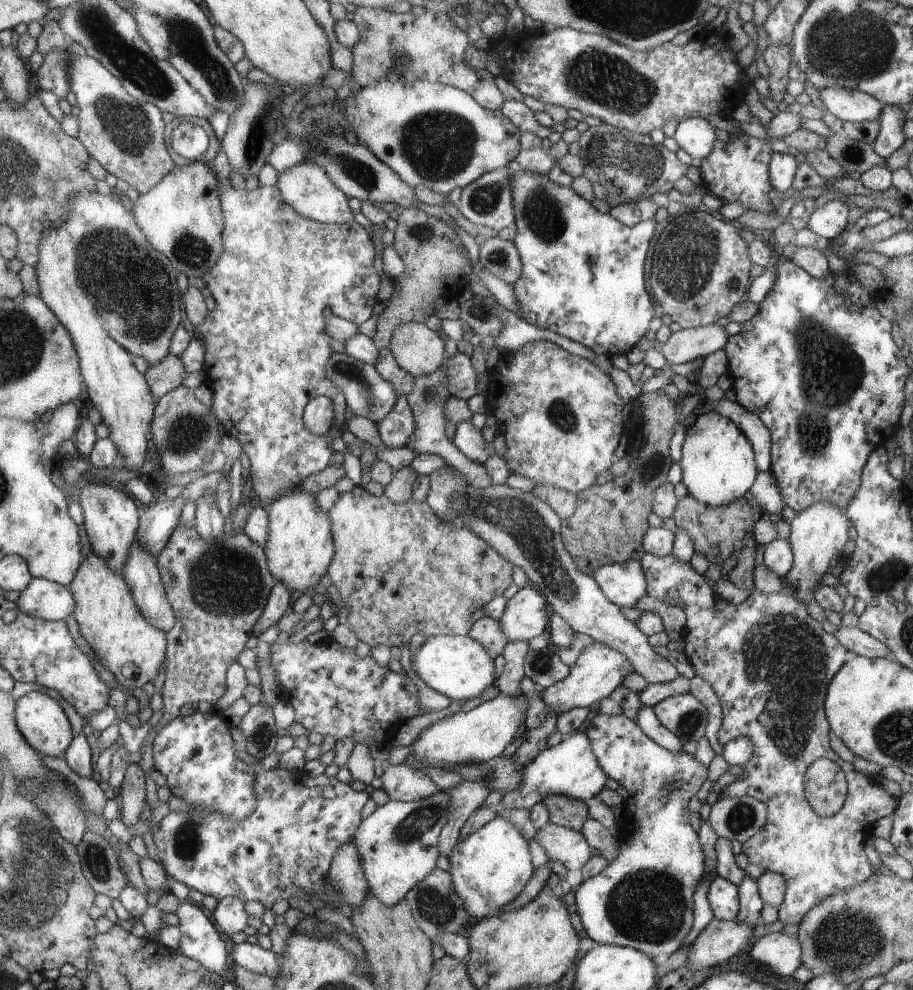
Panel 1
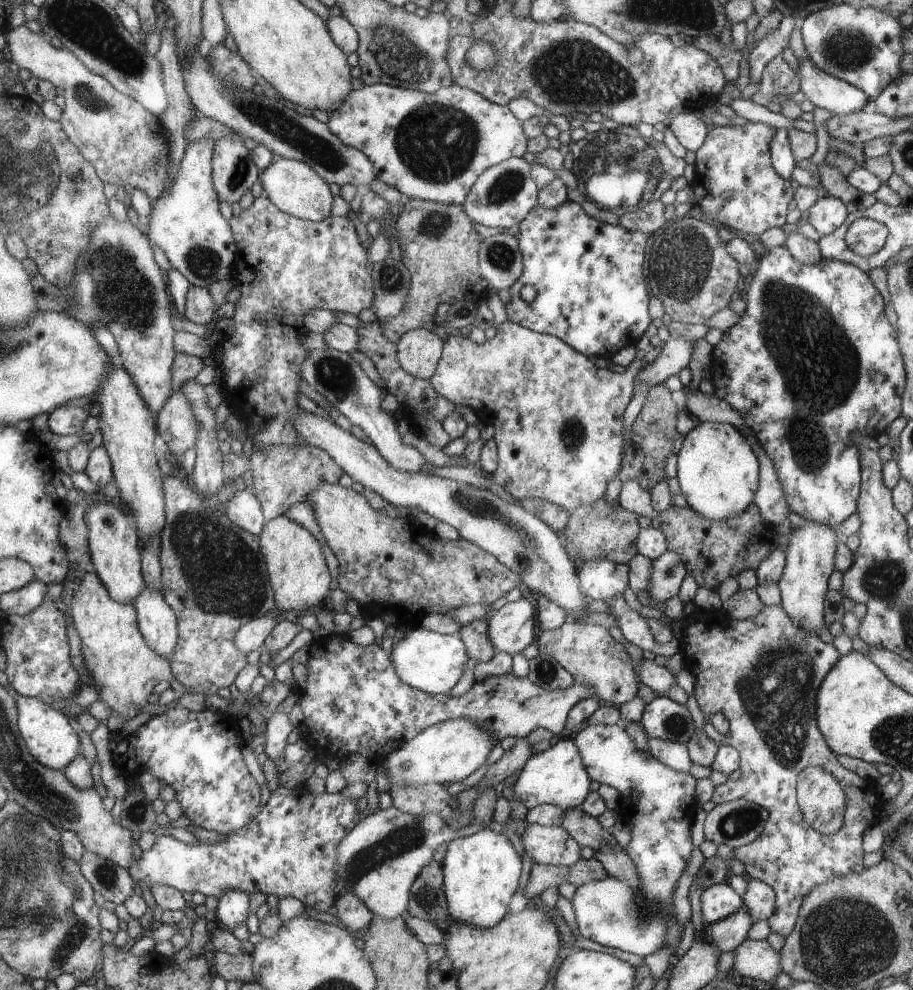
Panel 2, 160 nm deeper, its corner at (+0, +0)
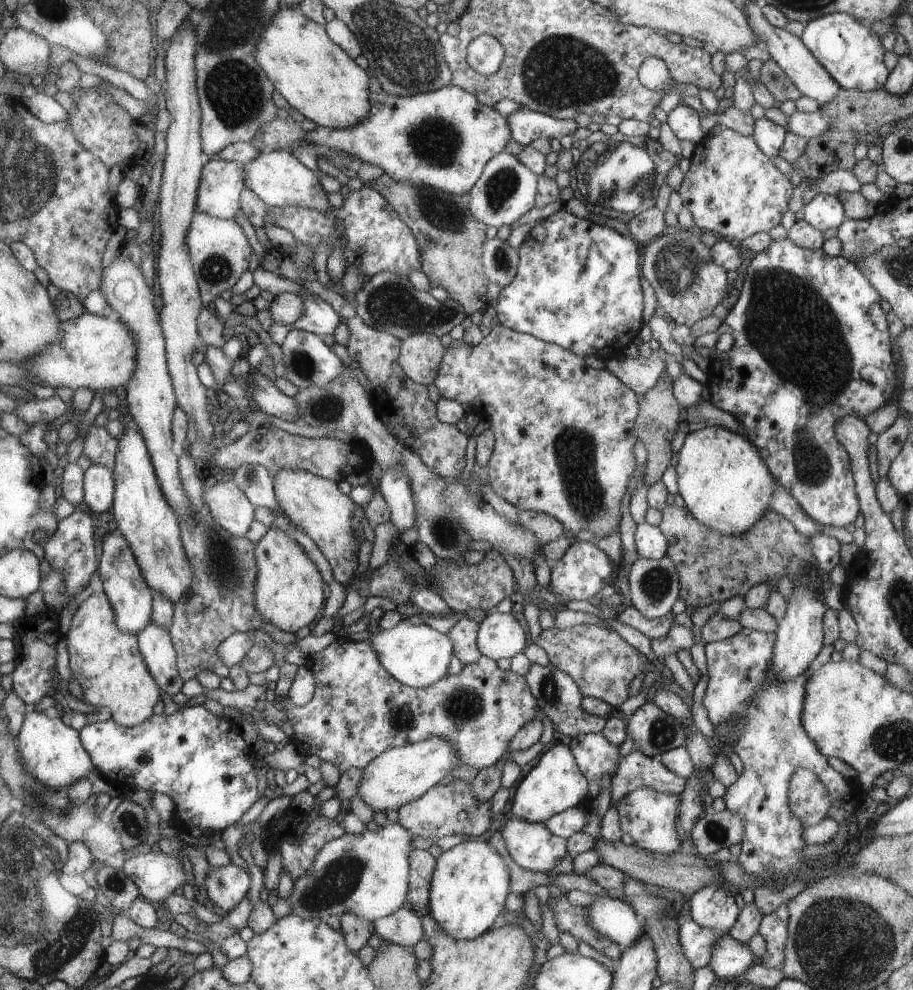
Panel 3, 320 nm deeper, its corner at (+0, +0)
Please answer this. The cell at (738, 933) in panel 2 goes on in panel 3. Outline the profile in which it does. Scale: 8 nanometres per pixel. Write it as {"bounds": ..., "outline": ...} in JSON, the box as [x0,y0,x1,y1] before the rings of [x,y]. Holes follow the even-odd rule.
{"bounds":[678,919,724,972],"outline":[[[689,919],[682,921],[678,931],[678,940],[682,946],[682,954],[688,958],[688,963],[694,972],[708,966],[716,942],[724,935],[724,932],[718,932],[718,930],[702,928],[700,924]]]}

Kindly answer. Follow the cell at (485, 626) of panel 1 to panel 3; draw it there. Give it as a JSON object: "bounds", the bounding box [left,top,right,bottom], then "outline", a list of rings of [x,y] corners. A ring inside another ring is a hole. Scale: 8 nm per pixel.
{"bounds":[447,616,482,665],"outline":[[[463,616],[447,633],[448,638],[454,642],[454,657],[464,665],[474,664],[482,658],[482,652],[477,644],[479,628],[480,624]]]}

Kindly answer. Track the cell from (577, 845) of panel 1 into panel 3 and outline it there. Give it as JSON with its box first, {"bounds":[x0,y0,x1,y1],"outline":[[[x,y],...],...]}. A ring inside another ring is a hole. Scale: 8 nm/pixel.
{"bounds":[501,817,568,873],"outline":[[[511,817],[501,830],[512,860],[525,870],[550,873],[568,854],[567,840],[555,836],[544,823]]]}

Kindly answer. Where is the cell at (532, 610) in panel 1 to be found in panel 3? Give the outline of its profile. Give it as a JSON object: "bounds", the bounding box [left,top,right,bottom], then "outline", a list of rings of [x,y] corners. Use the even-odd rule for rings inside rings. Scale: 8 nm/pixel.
{"bounds":[477,610,528,661],"outline":[[[495,610],[480,623],[477,644],[483,656],[497,661],[512,659],[527,648],[528,642],[526,630],[512,612],[500,614]]]}

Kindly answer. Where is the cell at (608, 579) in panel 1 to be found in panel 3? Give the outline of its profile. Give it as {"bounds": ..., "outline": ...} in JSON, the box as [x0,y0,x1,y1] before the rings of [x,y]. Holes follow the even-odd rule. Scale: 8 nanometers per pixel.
{"bounds":[550,540,614,601],"outline":[[[588,540],[575,541],[560,560],[551,565],[550,590],[564,596],[566,600],[590,601],[602,590],[605,580],[614,572],[612,560]]]}

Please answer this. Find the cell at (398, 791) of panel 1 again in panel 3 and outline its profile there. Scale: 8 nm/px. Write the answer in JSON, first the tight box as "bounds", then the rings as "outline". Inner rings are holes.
{"bounds":[398,777,492,838],"outline":[[[457,777],[454,782],[441,786],[440,784],[430,788],[425,795],[417,800],[406,802],[398,808],[398,822],[409,829],[414,836],[426,838],[442,838],[458,834],[458,836],[470,836],[478,838],[482,836],[492,821],[489,802],[480,802],[472,794],[471,782]]]}

